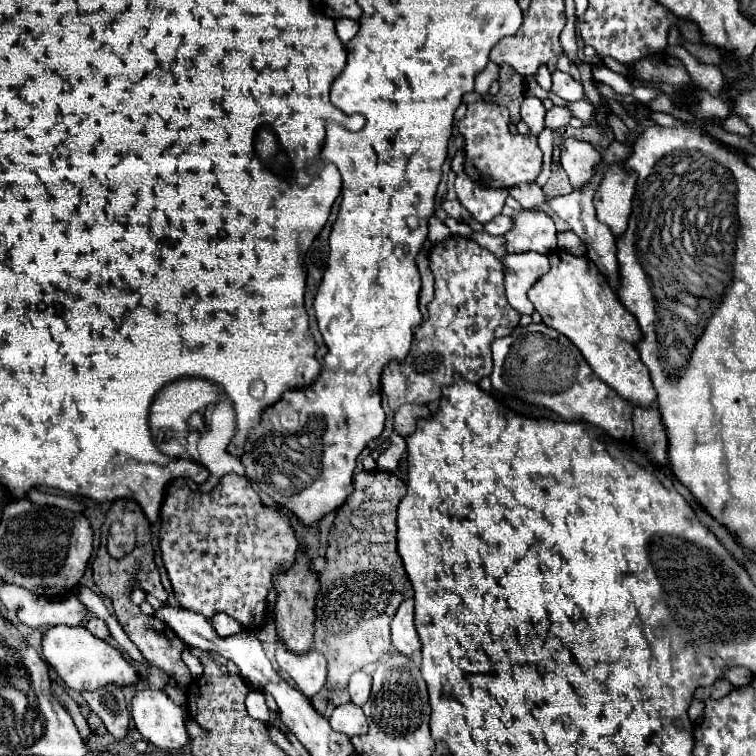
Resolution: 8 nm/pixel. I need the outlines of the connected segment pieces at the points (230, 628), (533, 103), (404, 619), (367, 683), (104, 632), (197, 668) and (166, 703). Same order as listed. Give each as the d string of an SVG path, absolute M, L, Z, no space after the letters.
M223 612L215 614L209 622L211 622L213 630L215 630L221 638L227 638L227 636L233 636L233 634L241 632L241 624L237 624L237 620L229 618L229 616L227 616L227 614L223 614Z
M527 96L523 100L523 120L528 121L529 134L521 136L521 134L509 132L509 110L505 106L495 104L495 102L483 102L483 100L469 104L467 114L457 122L457 128L465 138L465 164L463 164L465 174L469 178L473 178L473 182L477 182L479 186L485 186L485 188L513 188L513 186L523 184L523 182L533 182L543 168L543 154L537 146L537 136L545 128L545 112L547 110L545 110L545 106L541 104L539 98Z
M411 598L401 602L391 622L391 642L393 642L393 648L405 656L411 656L413 652L421 650L421 642L413 624L413 600Z
M355 672L349 680L349 694L357 706L363 706L371 694L371 676L365 672Z
M89 618L89 622L87 622L85 626L87 626L87 630L89 630L93 636L97 636L97 638L101 638L101 640L107 640L107 638L111 636L105 620L101 620L101 618Z
M187 647L182 653L182 660L189 668L191 677L194 680L197 680L197 678L201 678L201 676L203 676L203 665L201 664L199 659L197 659L190 653L189 647Z
M163 690L135 692L131 718L139 734L161 750L177 750L189 740L185 730L187 714Z

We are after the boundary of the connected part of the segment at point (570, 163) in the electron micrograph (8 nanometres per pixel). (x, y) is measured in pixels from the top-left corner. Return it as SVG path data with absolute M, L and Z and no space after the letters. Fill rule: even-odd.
M567 138L561 146L561 166L569 174L571 186L583 186L593 176L595 166L601 162L601 154L583 140Z

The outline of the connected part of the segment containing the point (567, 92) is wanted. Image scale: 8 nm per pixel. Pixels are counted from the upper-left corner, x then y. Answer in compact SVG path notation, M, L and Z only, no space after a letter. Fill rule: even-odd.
M559 70L553 72L553 92L567 102L575 102L575 100L581 100L585 96L581 82L573 80L569 74L559 72Z

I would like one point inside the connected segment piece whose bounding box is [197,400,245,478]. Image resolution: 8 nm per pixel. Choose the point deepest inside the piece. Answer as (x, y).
(212, 450)

